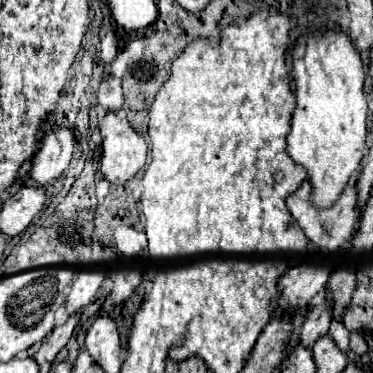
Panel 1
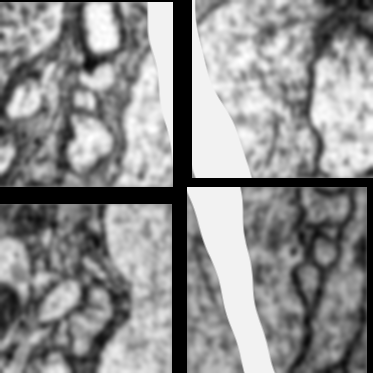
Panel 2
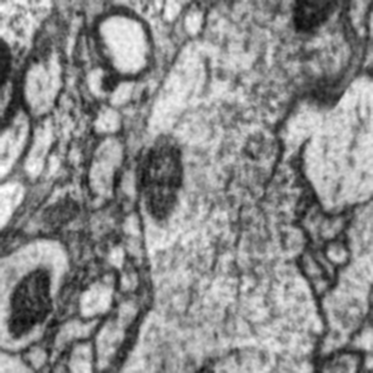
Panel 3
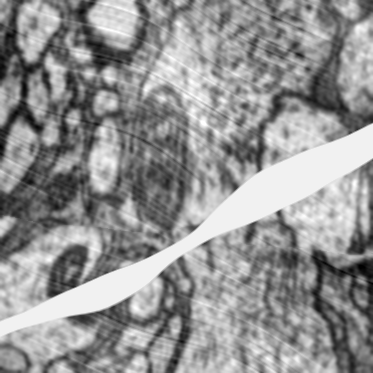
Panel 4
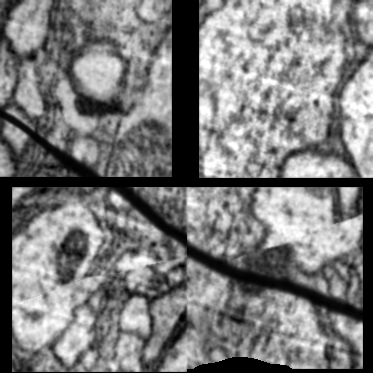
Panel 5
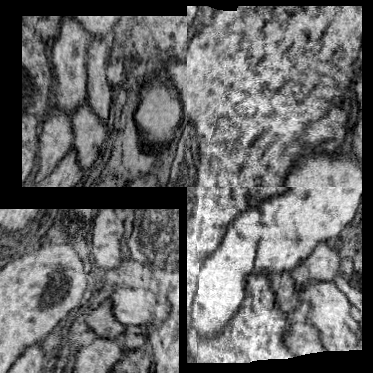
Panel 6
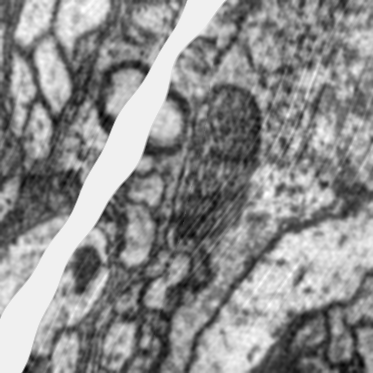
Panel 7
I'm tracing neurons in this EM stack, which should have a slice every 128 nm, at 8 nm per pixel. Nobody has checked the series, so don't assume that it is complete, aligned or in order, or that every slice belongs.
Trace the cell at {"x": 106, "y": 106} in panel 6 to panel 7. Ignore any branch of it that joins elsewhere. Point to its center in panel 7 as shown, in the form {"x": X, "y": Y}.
{"x": 85, "y": 5}

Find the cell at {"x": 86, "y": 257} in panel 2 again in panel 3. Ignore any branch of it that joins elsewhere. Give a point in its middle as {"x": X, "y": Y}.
{"x": 129, "y": 282}

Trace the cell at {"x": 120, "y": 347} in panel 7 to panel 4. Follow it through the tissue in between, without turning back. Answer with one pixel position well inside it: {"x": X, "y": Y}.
{"x": 135, "y": 372}

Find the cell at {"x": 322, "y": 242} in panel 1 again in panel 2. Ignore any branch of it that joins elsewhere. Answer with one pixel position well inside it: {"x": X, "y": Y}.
{"x": 334, "y": 209}

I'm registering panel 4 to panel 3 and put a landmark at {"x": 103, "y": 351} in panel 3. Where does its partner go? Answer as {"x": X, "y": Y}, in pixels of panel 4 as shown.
{"x": 154, "y": 359}

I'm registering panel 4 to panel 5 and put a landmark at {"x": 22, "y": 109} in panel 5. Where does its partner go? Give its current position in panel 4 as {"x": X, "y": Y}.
{"x": 37, "y": 92}

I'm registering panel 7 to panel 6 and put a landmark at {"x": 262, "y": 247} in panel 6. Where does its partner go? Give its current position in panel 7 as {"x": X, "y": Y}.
{"x": 304, "y": 268}

